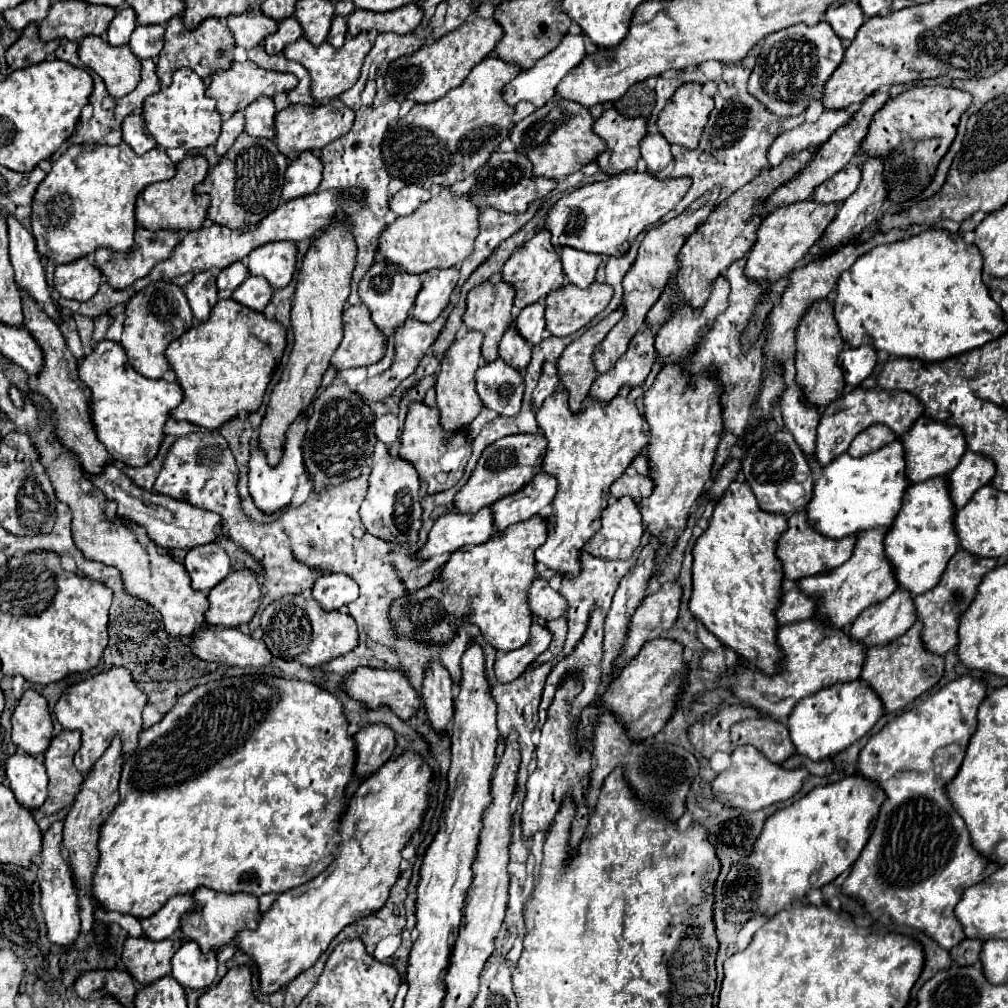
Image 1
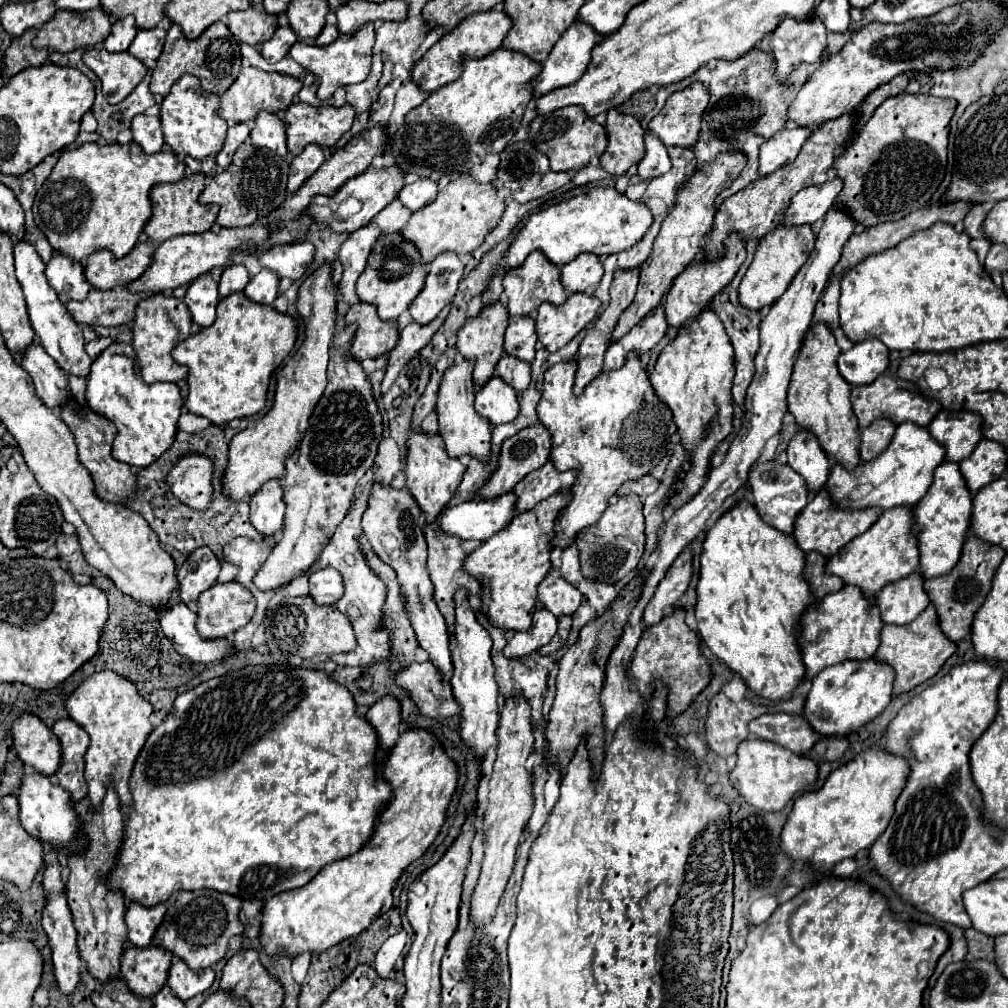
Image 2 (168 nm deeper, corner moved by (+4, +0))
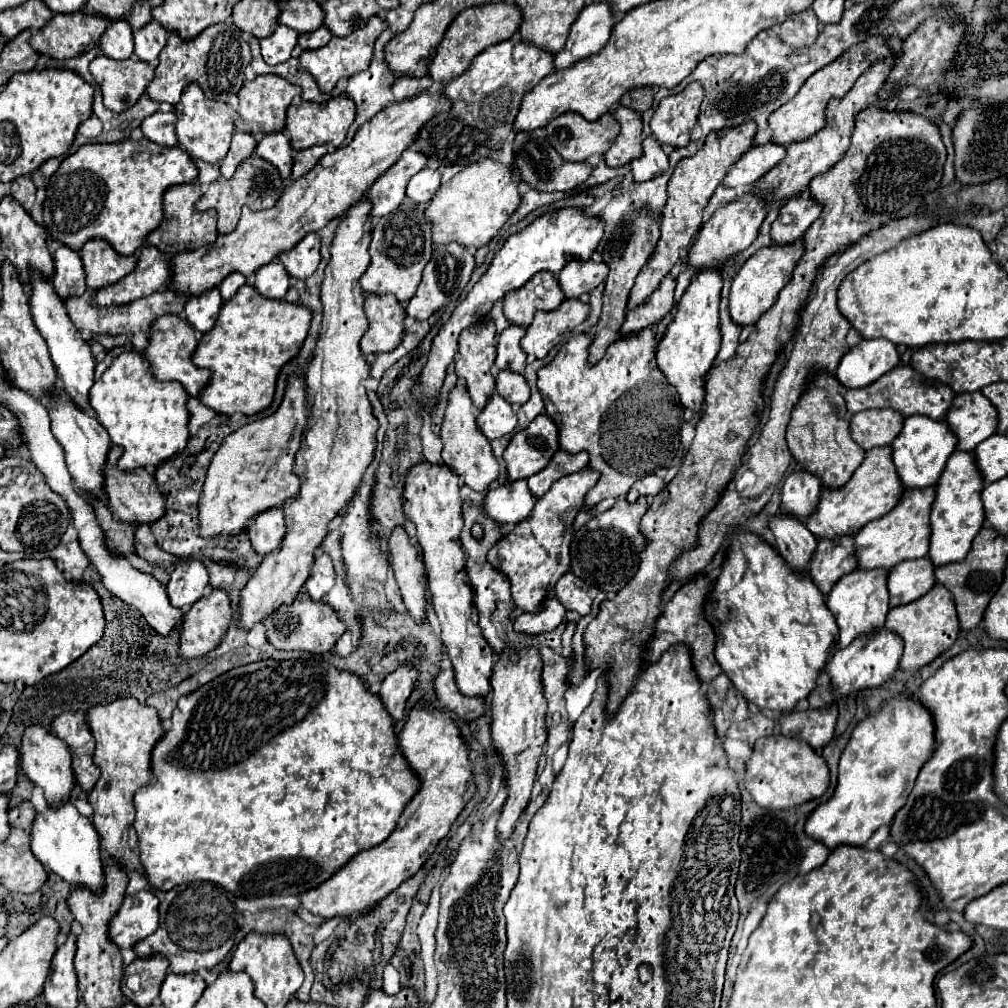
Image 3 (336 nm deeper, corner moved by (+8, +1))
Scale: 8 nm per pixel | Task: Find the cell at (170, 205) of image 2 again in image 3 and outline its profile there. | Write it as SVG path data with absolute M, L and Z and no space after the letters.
M186 183L186 185L172 185L162 199L162 207L164 207L164 219L160 223L158 229L154 229L146 241L148 245L154 245L166 253L180 253L180 251L188 251L188 249L198 249L202 245L210 245L214 243L214 239L218 237L216 231L216 211L208 209L208 211L198 211L194 207L194 203L200 199L200 185L198 183Z

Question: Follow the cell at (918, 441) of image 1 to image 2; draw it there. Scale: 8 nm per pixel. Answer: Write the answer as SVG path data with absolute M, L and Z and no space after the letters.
M942 410L928 426L930 434L946 446L946 460L960 462L968 458L982 440L982 416L970 410Z

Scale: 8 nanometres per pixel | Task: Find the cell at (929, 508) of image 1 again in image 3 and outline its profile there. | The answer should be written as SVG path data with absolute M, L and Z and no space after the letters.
M954 451L950 459L946 461L946 467L936 483L936 499L932 503L932 513L930 513L932 535L930 535L928 559L936 567L958 563L970 551L970 543L978 535L984 523L984 509L980 501L982 489L984 489L984 481L980 479L980 473L976 471L972 453Z

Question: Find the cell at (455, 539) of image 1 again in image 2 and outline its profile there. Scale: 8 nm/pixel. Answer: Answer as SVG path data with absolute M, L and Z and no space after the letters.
M506 492L496 498L474 498L470 502L450 506L440 516L440 528L462 540L488 540L510 524L516 514L516 496Z

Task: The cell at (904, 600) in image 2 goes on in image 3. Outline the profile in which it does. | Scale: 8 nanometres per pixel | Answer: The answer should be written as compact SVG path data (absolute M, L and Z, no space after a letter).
M924 559L904 561L894 567L888 575L890 607L900 607L912 603L926 595L934 587L934 567Z

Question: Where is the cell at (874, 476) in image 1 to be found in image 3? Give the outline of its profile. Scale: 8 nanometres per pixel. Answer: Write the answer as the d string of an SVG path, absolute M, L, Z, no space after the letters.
M924 415L906 417L902 431L892 443L892 459L894 459L900 483L906 489L924 489L924 487L936 485L944 469L944 463L954 449L956 449L956 437L952 437L952 431L944 421L932 421Z

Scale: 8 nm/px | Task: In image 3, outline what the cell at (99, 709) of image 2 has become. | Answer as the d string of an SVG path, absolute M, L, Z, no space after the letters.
M128 697L128 699L118 699L118 701L112 701L112 703L98 703L96 707L90 707L86 711L86 725L90 727L90 731L96 739L96 751L94 751L92 759L96 761L96 767L100 767L100 779L94 785L94 789L88 793L88 803L94 807L92 823L102 837L102 849L106 849L110 853L110 857L114 857L126 871L136 869L138 873L142 873L142 867L140 867L140 861L138 861L138 835L134 831L136 809L134 809L132 797L134 797L136 789L140 789L144 783L152 781L150 753L152 753L154 743L164 735L158 713L156 713L154 707L140 705L138 699Z

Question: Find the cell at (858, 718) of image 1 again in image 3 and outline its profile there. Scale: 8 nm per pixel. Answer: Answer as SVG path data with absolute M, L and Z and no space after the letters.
M880 629L872 637L854 639L848 647L838 649L826 665L826 673L830 675L830 687L832 687L834 701L838 697L848 697L852 691L874 689L874 687L880 687L882 683L886 683L894 675L894 671L898 669L900 655L902 655L902 641L886 629Z

